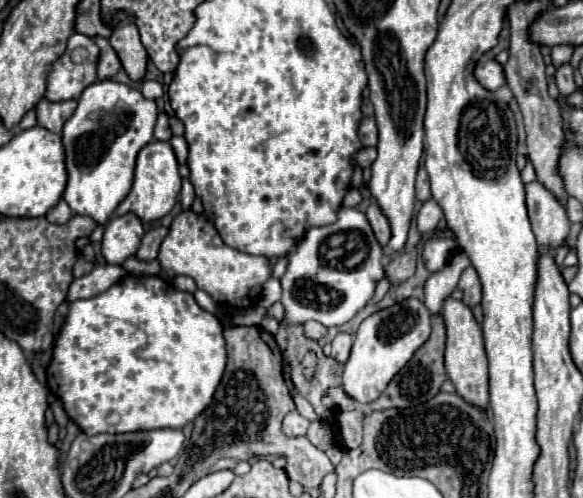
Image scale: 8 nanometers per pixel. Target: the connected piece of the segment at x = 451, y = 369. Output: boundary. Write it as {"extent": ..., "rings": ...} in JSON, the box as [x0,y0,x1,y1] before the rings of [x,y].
{"extent":[443,296,489,408],"rings":[[[451,296],[443,302],[443,320],[447,326],[447,348],[445,348],[445,368],[449,380],[455,384],[457,394],[461,394],[467,402],[485,408],[489,402],[489,370],[487,370],[487,356],[483,350],[483,334],[481,326],[477,324],[471,308],[455,300]]]}

